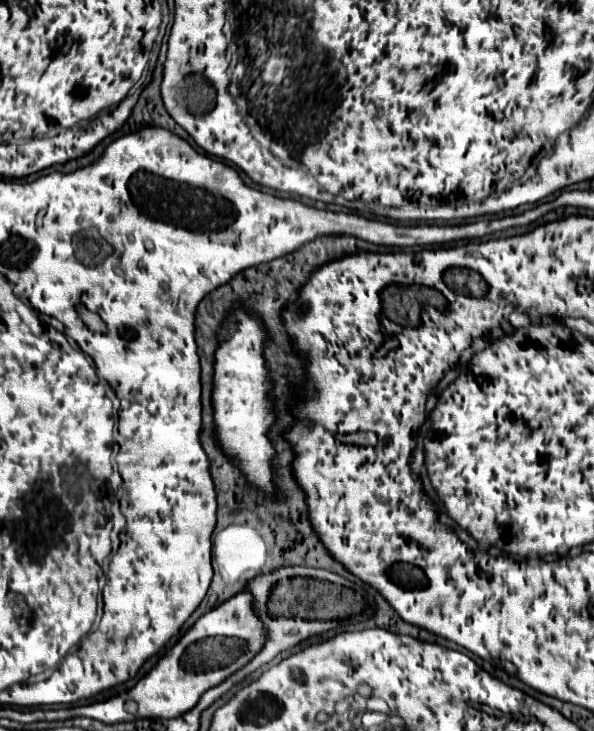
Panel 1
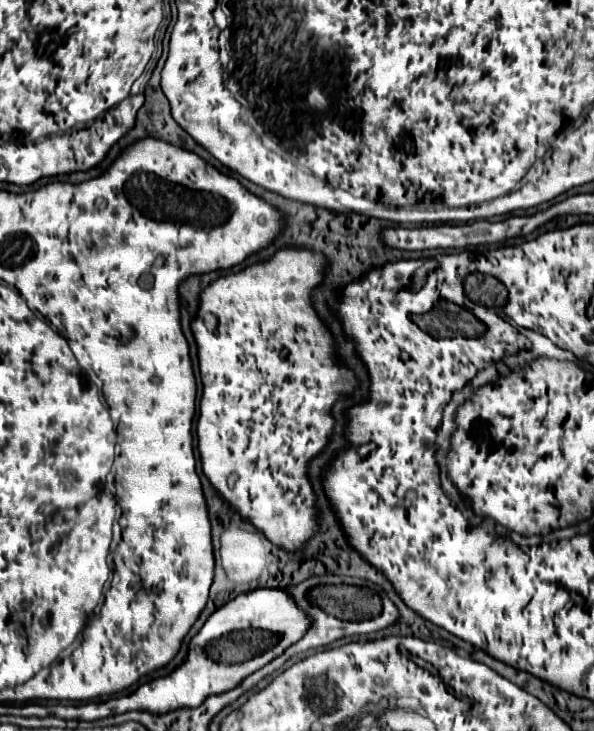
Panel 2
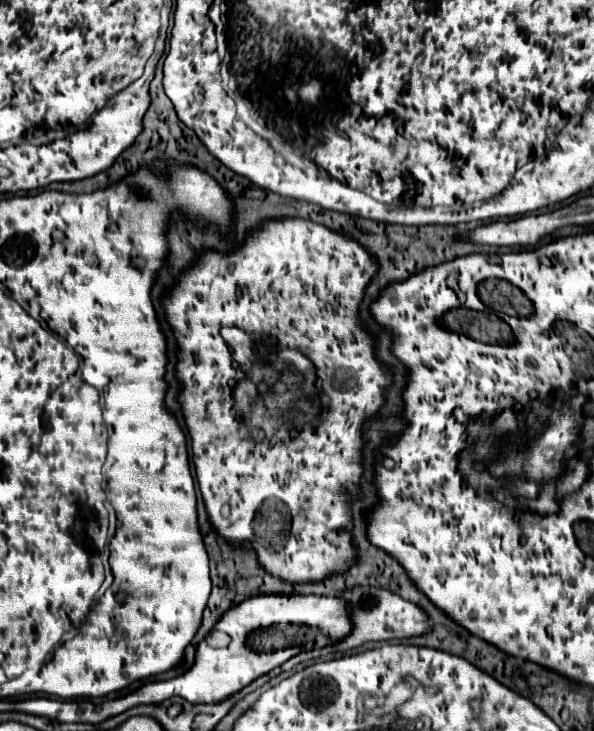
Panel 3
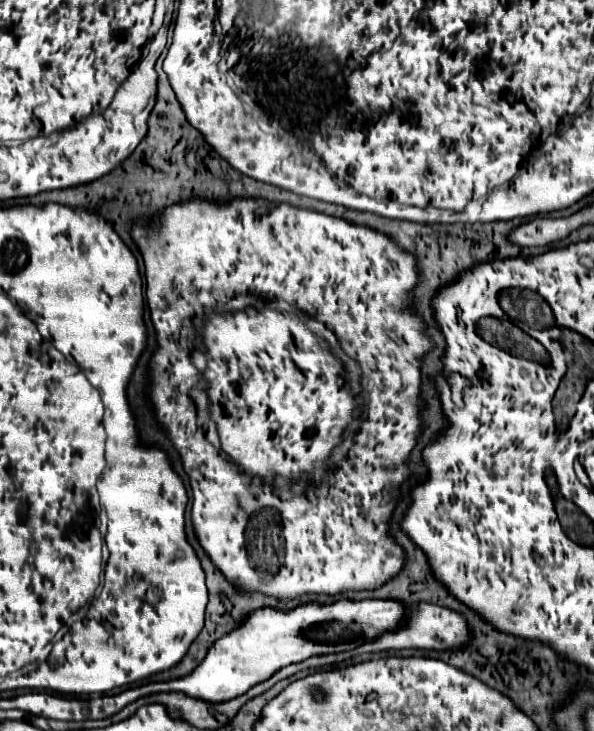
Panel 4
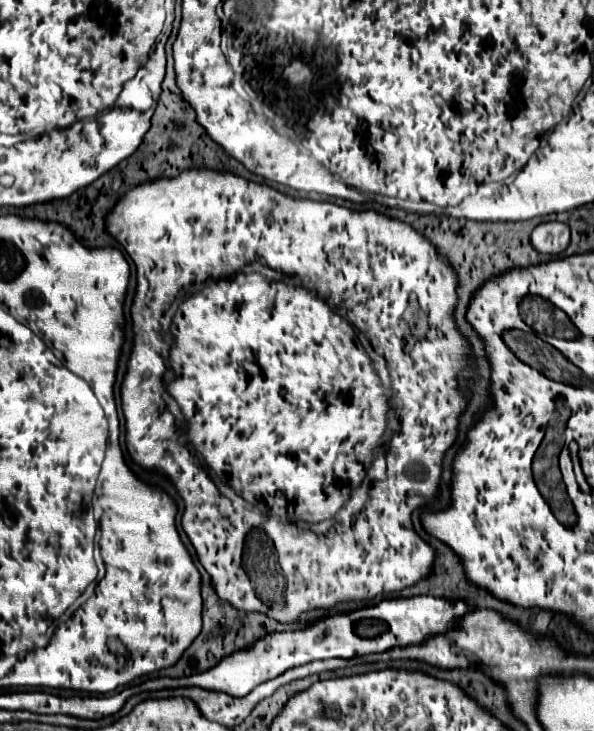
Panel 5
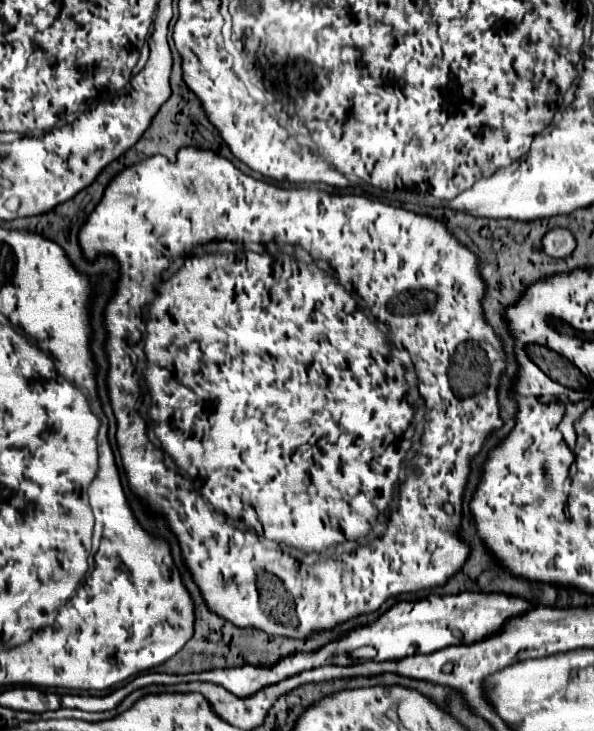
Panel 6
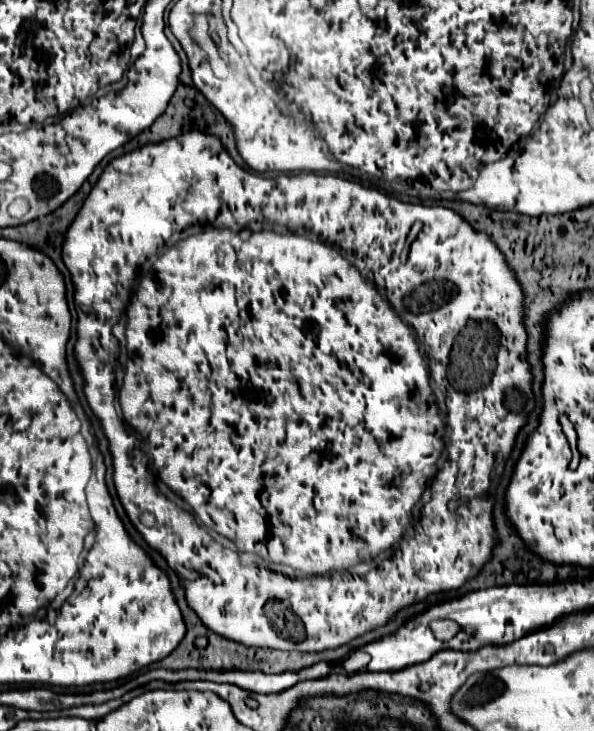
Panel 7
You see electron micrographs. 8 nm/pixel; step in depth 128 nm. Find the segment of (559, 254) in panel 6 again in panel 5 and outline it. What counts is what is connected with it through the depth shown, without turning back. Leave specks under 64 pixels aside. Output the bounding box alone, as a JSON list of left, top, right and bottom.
[530,222,570,254]

